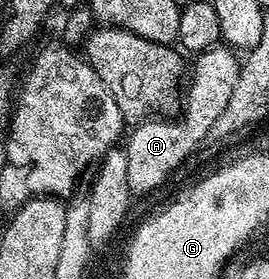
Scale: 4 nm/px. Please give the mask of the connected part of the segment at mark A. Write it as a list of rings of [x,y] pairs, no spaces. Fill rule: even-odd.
[[[218,44],[196,55],[192,61],[187,89],[183,94],[183,105],[179,110],[181,118],[166,120],[161,116],[150,117],[146,121],[136,123],[124,139],[127,184],[133,196],[149,196],[154,193],[152,190],[159,189],[161,185],[164,187],[169,181],[171,172],[175,172],[175,168],[179,168],[181,163],[187,160],[187,156],[194,154],[197,147],[205,141],[207,132],[211,132],[211,124],[219,120],[223,108],[227,108],[227,100],[231,100],[235,80],[239,80],[241,71],[238,55],[229,46]]]

